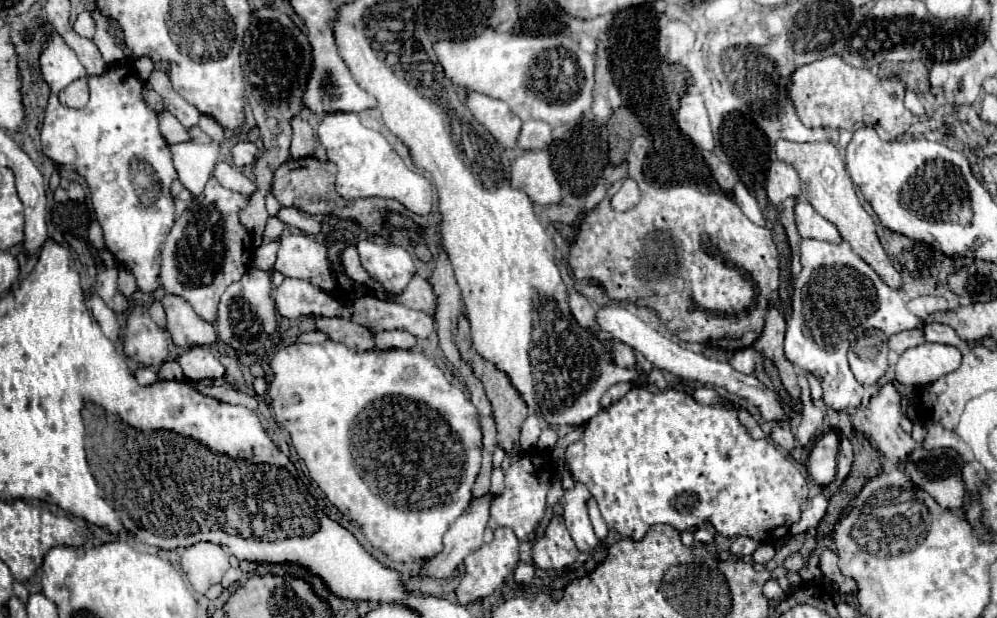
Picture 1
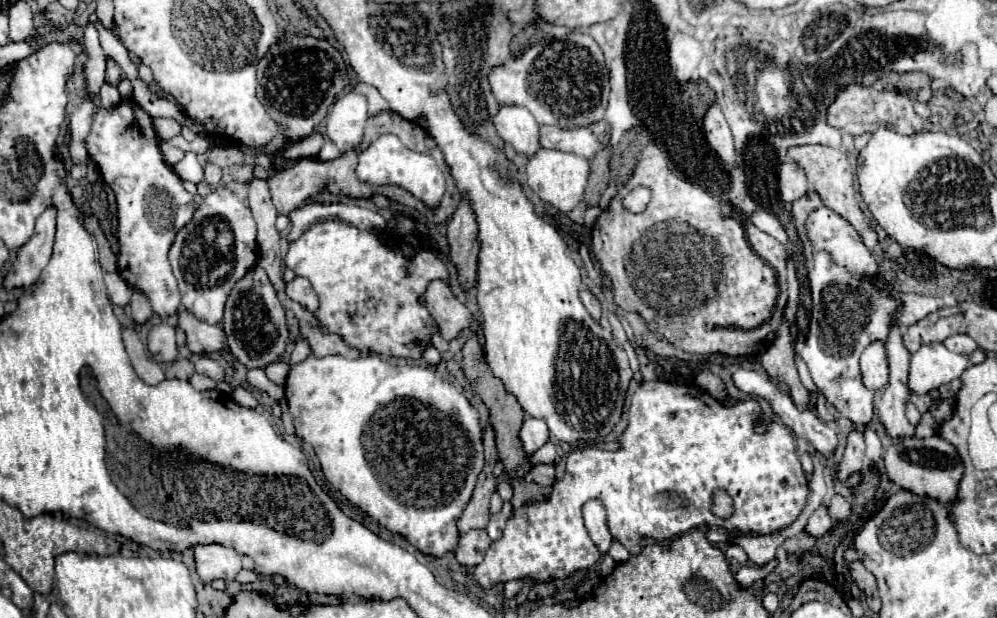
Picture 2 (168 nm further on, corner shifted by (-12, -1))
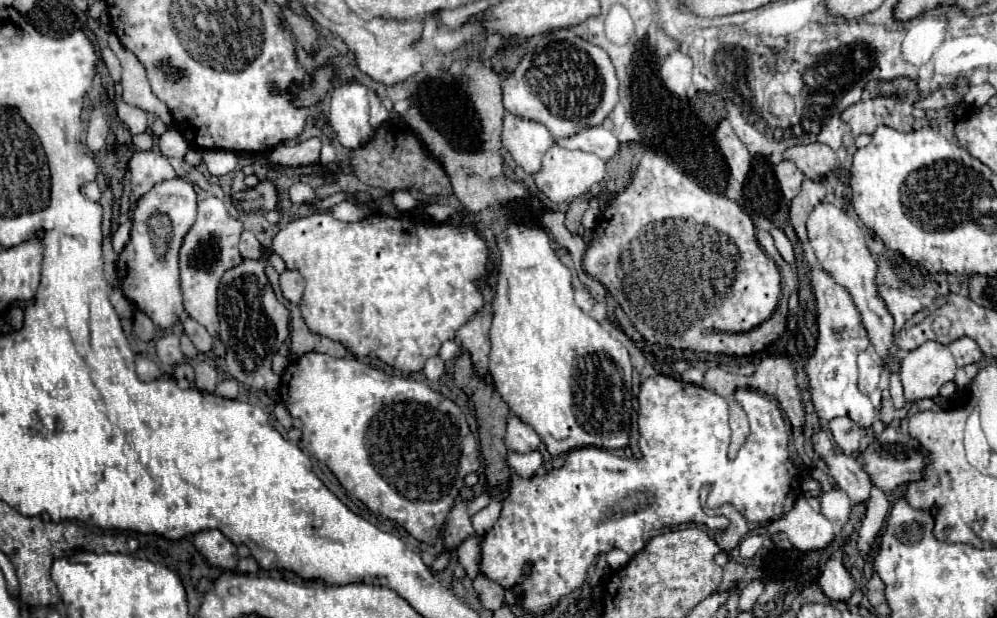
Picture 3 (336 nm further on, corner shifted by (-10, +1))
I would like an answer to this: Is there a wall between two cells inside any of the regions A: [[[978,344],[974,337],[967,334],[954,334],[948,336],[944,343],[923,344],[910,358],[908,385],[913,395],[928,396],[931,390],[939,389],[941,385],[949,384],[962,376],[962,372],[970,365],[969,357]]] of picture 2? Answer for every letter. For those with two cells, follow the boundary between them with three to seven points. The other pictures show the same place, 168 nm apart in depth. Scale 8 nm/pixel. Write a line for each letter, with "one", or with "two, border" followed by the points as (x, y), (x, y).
A: two, border (944, 343), (952, 351), (969, 356)

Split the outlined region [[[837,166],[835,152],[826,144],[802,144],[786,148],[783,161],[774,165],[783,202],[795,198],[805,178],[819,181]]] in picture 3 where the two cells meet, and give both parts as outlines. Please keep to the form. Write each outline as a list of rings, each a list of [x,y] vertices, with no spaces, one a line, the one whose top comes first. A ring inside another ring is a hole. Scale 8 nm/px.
[[[802,144],[786,148],[783,159],[794,162],[806,178],[819,181],[837,166],[835,152],[826,144]]]
[[[783,159],[783,161],[780,161],[773,167],[783,202],[788,203],[799,193],[801,184],[806,178],[805,174],[797,168],[794,162],[790,162],[789,160]]]

